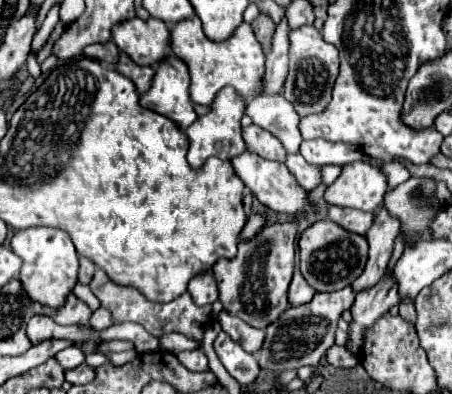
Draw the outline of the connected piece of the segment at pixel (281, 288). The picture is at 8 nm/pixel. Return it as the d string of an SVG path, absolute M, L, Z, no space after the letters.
M298 221L266 225L254 239L240 241L234 259L220 259L212 267L220 293L218 299L228 313L234 313L234 317L240 317L248 325L266 329L266 325L274 323L290 307L286 293L292 281L296 237Z

